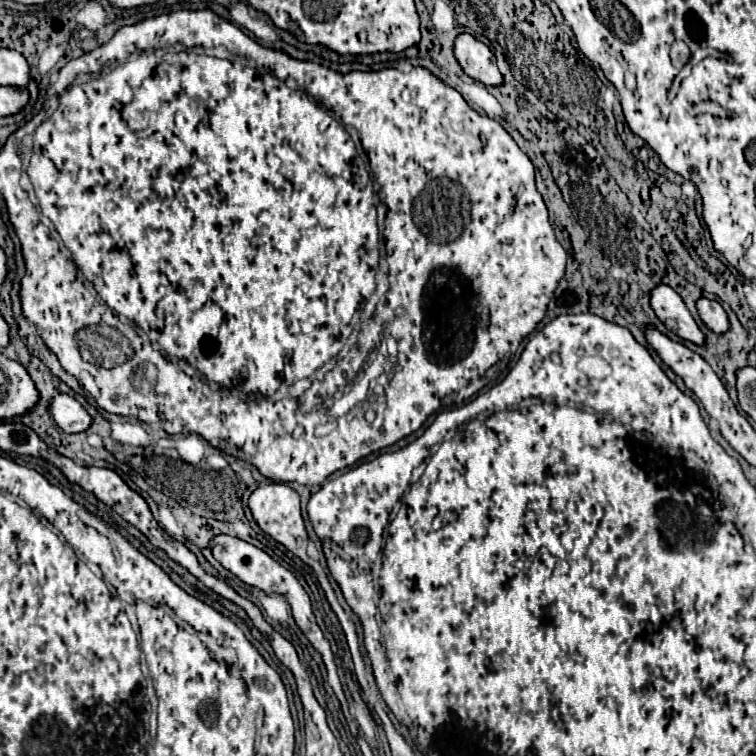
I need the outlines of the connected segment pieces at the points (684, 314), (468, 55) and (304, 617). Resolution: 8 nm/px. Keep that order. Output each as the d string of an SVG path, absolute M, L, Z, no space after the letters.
M658 284L650 292L650 306L656 316L662 320L666 330L678 334L682 340L690 340L694 344L704 344L704 334L696 326L692 314L688 312L682 298L666 284Z
M458 34L454 40L454 56L470 78L474 78L486 86L502 84L502 74L496 68L494 54L490 52L490 48L486 44L482 44L474 36Z
M218 534L216 538L212 538L210 548L212 548L212 556L222 564L222 568L226 568L226 570L232 572L234 576L238 576L244 584L254 586L254 588L258 588L258 590L262 590L262 592L266 592L266 594L270 594L270 592L282 594L282 596L288 600L288 604L292 606L292 616L294 616L298 628L304 632L304 636L310 640L310 644L322 654L322 660L327 670L327 683L332 686L336 698L338 698L340 704L342 704L342 712L344 712L344 716L346 716L346 720L348 720L350 732L352 732L352 734L358 734L356 722L354 722L352 716L348 714L348 704L346 704L346 698L344 698L344 692L342 692L340 678L338 678L338 674L336 674L336 664L334 664L334 656L332 656L330 644L328 644L328 640L324 638L320 626L318 626L316 620L314 620L312 604L310 604L310 598L308 598L306 590L300 586L300 582L294 578L294 574L288 572L284 566L280 566L280 564L278 564L274 558L270 558L264 550L260 550L260 548L256 548L256 546L252 546L252 544L244 542L244 540L240 540L240 538L228 536L228 534Z

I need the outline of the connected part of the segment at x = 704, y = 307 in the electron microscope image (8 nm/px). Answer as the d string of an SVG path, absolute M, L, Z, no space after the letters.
M700 298L696 302L696 308L698 308L700 320L706 324L706 328L710 328L716 334L724 334L728 330L728 316L726 316L724 308L720 306L720 302Z

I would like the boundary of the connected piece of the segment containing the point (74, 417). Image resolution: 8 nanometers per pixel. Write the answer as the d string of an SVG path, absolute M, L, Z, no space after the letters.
M68 394L54 396L52 402L50 402L48 412L64 432L72 432L72 434L86 432L88 426L92 424L90 414L80 406L78 400L74 400Z

